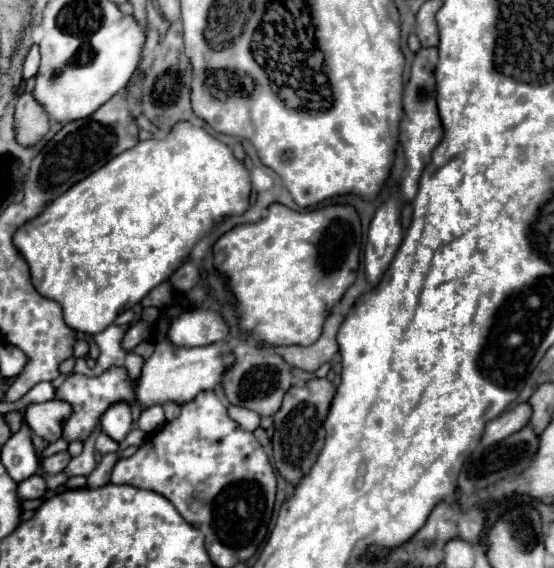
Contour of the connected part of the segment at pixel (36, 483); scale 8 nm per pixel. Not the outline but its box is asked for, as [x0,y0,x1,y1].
[18,475,46,499]

